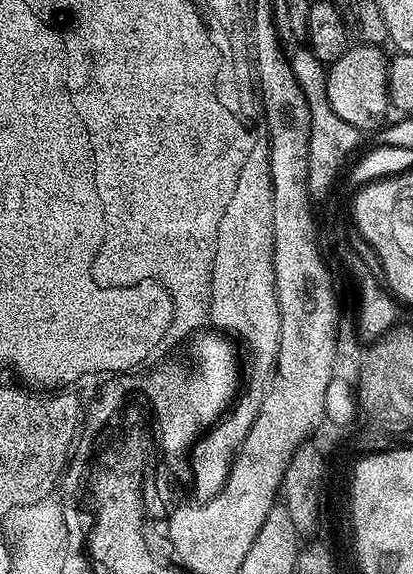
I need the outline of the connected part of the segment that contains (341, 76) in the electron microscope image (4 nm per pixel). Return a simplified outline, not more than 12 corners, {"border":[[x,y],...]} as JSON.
{"border":[[380,46],[328,66],[330,108],[362,132],[389,113]]}

